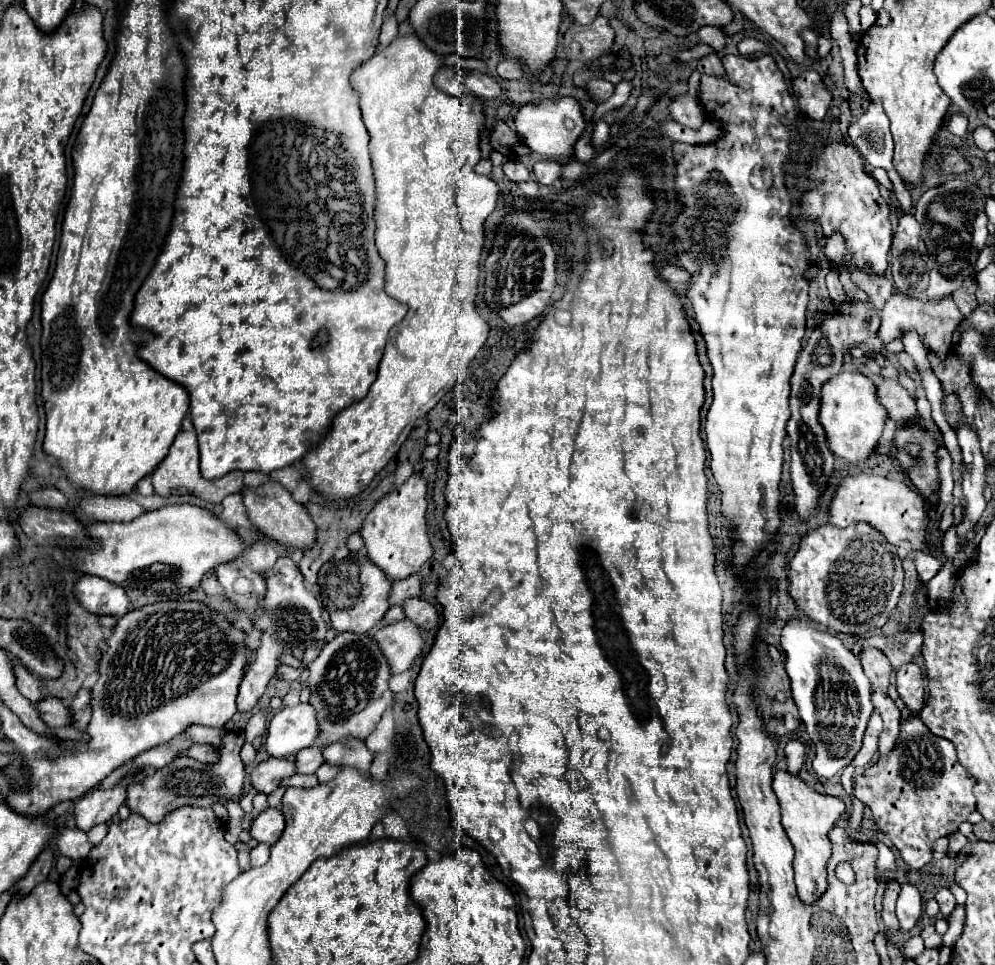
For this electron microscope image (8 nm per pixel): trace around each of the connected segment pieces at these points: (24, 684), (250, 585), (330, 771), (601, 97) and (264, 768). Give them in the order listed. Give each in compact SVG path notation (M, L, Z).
M15 666L15 676L17 676L17 688L19 692L35 706L37 700L45 698L45 692L41 690L41 680L37 676L33 676L31 672L27 672L27 668L23 666Z
M259 542L259 544L253 544L251 548L247 548L247 552L239 560L235 560L231 564L223 564L217 568L217 580L225 590L223 600L227 600L235 610L243 612L253 626L257 626L257 620L263 614L267 614L267 610L261 608L261 600L263 600L265 590L267 590L265 572L273 568L277 558L279 558L277 548L273 548L269 542Z
M325 762L325 764L319 766L319 770L317 770L315 774L317 774L319 782L327 782L327 780L333 780L337 772L339 772L339 766L337 766L337 764L327 764L327 762Z
M591 80L589 82L589 96L595 98L597 102L605 102L607 98L611 98L615 92L615 86L607 80Z
M271 756L269 760L255 766L255 770L251 772L251 782L259 792L271 794L275 788L279 788L279 782L283 778L291 778L295 772L297 772L297 764L293 758Z

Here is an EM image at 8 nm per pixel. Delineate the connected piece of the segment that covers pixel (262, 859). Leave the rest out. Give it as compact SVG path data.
M257 844L251 850L251 866L263 866L269 860L269 844Z

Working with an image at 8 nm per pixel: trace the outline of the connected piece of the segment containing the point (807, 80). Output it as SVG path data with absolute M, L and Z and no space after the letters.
M807 70L793 80L793 94L797 96L803 114L811 120L823 120L833 100L831 88L825 86L815 70Z

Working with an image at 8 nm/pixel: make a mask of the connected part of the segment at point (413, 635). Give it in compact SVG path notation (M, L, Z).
M407 618L397 624L385 626L383 630L375 632L373 638L379 642L383 654L387 656L393 674L409 670L413 660L425 648L425 632L421 628L415 628L415 624L411 624L411 620Z

